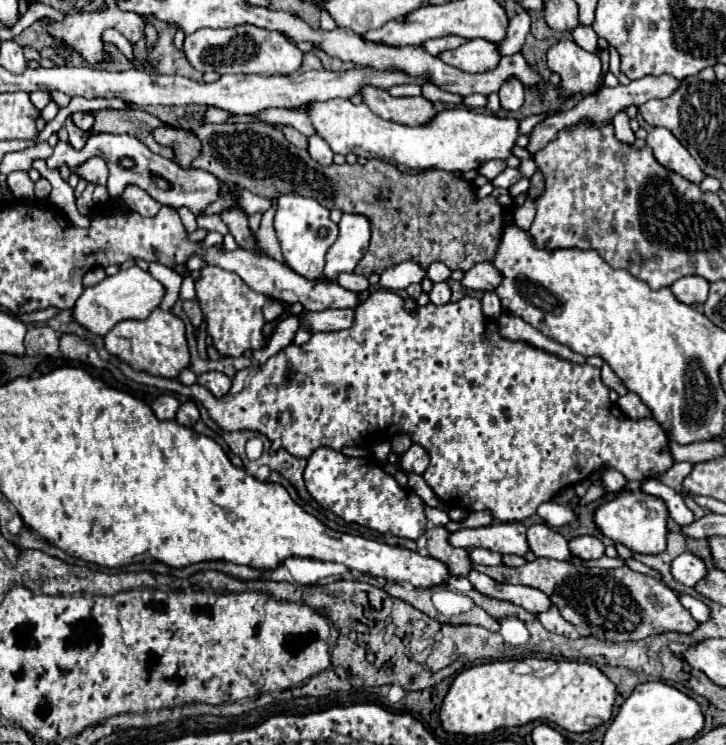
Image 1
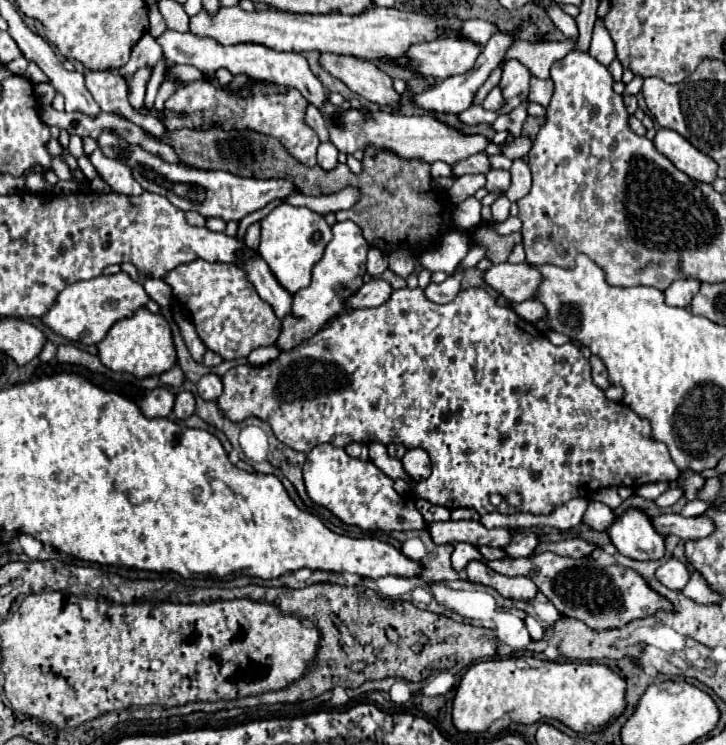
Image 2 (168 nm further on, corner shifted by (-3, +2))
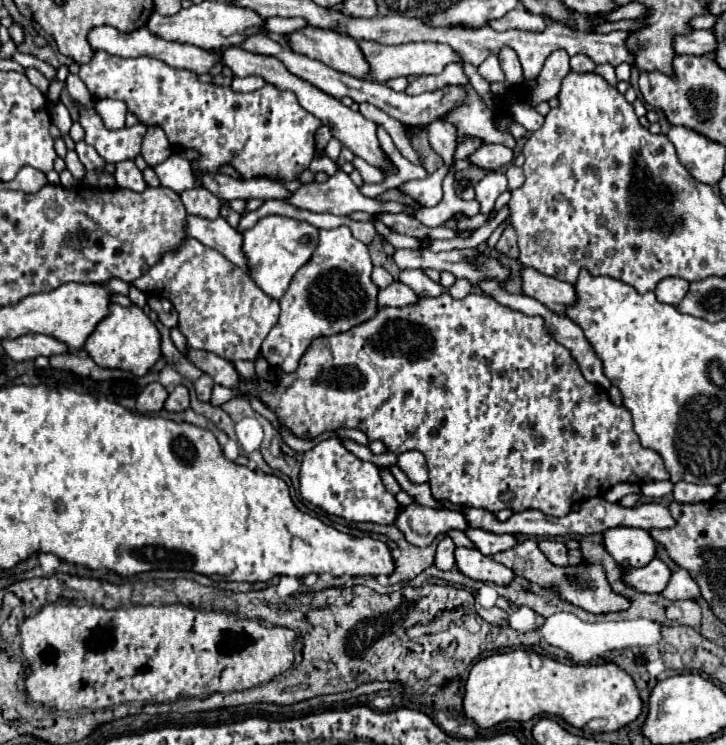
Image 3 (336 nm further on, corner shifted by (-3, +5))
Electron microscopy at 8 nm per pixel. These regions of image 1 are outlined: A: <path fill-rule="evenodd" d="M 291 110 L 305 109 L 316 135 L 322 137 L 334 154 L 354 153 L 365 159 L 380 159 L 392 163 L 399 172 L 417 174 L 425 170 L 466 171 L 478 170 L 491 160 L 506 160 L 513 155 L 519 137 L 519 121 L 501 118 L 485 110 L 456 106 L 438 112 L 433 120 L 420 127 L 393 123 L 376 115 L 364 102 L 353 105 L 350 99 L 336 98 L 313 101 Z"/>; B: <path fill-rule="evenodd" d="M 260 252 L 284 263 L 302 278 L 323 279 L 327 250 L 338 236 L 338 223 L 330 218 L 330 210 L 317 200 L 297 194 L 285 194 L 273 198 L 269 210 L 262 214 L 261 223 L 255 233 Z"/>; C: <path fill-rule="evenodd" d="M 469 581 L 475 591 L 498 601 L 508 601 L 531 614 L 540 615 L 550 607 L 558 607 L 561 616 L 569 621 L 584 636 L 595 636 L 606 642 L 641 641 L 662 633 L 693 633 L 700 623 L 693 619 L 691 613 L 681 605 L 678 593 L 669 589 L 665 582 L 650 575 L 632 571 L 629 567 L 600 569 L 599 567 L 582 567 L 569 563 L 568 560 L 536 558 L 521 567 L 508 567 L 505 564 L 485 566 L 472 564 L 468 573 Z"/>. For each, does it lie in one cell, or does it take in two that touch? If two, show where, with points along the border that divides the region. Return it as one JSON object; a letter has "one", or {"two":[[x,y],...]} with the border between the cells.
{"A":"one","B":{"two":[[277,198],[273,226],[285,263]]},"C":{"two":[[471,569],[479,570],[499,582],[534,586],[553,603]]}}

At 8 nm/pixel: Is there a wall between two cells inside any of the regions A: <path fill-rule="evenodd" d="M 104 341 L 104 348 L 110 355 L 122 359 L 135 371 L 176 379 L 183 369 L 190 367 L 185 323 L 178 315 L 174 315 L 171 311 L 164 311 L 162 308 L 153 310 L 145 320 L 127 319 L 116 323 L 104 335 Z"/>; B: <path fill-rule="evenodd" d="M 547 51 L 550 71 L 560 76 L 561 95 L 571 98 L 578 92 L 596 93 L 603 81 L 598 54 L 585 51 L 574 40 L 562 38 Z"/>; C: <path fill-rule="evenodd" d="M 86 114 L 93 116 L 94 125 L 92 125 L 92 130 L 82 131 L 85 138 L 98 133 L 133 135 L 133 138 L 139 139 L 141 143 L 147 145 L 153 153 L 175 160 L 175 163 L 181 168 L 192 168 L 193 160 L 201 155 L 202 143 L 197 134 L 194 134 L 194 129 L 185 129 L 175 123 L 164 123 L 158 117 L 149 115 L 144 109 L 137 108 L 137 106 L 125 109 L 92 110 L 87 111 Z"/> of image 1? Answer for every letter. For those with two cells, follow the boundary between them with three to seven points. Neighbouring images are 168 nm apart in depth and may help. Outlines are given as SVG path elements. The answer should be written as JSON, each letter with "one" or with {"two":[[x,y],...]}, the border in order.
{"A":"one","B":"one","C":{"two":[[162,124],[158,125],[151,134],[160,144],[171,149],[173,159]]}}

